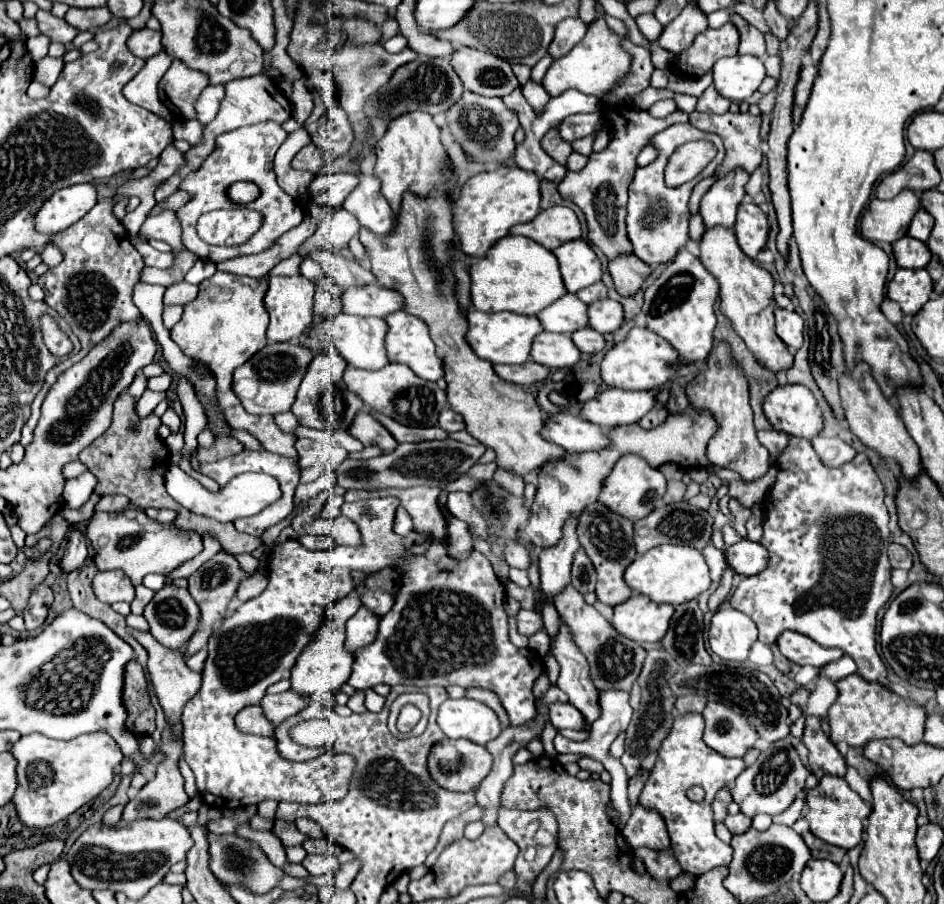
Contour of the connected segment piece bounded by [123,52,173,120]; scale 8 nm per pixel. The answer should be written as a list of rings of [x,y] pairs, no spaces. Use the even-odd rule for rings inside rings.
[[[159,52],[151,58],[147,58],[141,72],[131,82],[127,82],[127,86],[123,88],[123,96],[129,102],[141,106],[153,114],[159,114],[165,120],[173,120],[171,112],[163,106],[163,102],[159,98],[159,80],[163,78],[163,74],[171,66],[171,62],[173,62],[173,58],[165,52]]]

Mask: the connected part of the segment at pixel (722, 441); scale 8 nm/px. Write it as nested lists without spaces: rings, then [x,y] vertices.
[[[727,344],[713,346],[711,356],[707,360],[707,372],[699,374],[687,386],[687,398],[693,410],[709,410],[719,426],[719,430],[715,432],[715,436],[709,440],[707,446],[709,462],[717,468],[735,470],[743,482],[753,482],[757,478],[763,478],[771,466],[769,452],[765,446],[761,446],[761,442],[755,436],[753,412],[749,406],[749,390],[745,384],[745,376],[741,376],[741,370],[733,364]]]

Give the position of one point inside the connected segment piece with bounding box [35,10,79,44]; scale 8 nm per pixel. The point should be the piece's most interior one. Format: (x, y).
(57, 29)

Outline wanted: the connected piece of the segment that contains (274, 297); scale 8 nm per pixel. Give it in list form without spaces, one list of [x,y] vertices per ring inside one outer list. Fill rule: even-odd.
[[[271,276],[269,290],[265,294],[265,308],[269,312],[269,328],[267,338],[271,342],[287,342],[301,336],[313,320],[313,292],[315,284],[303,276]]]

